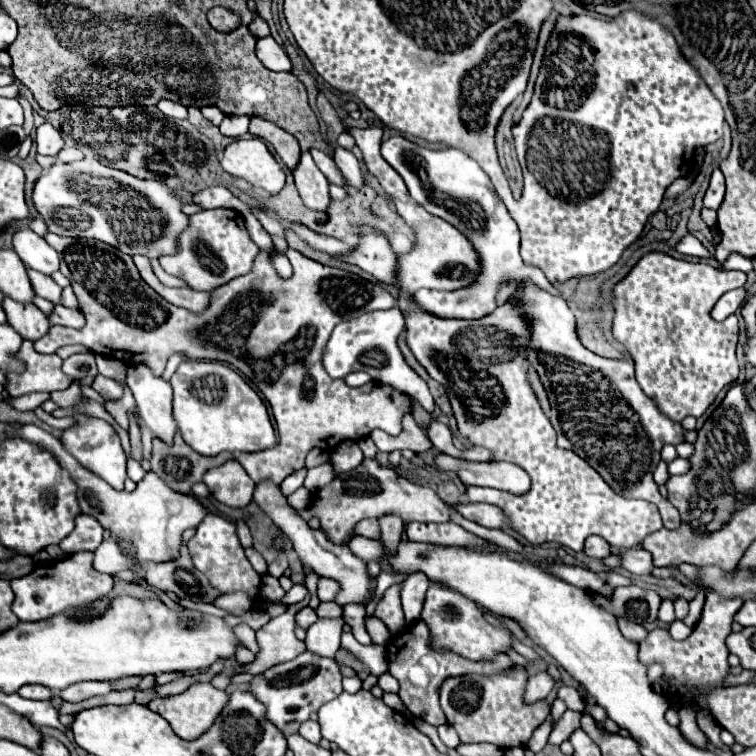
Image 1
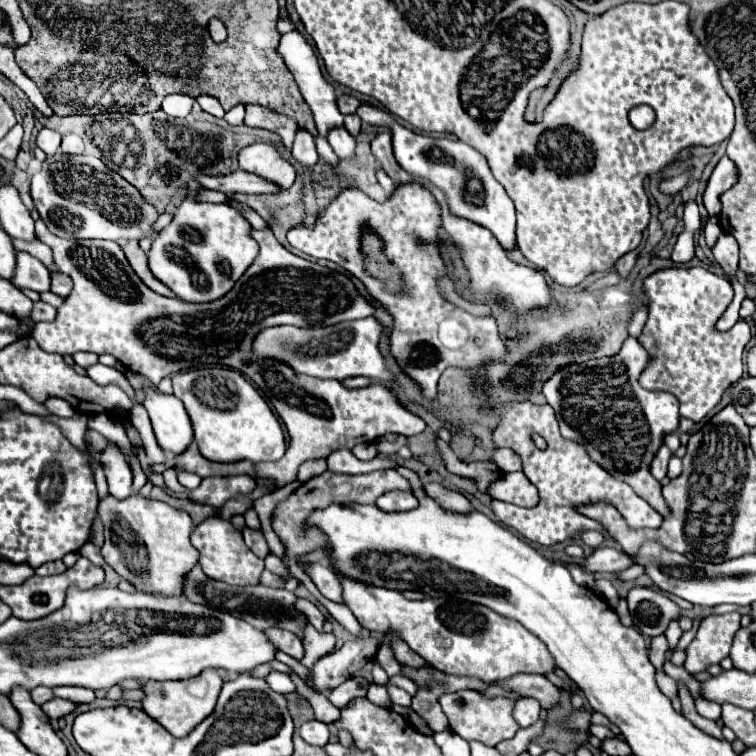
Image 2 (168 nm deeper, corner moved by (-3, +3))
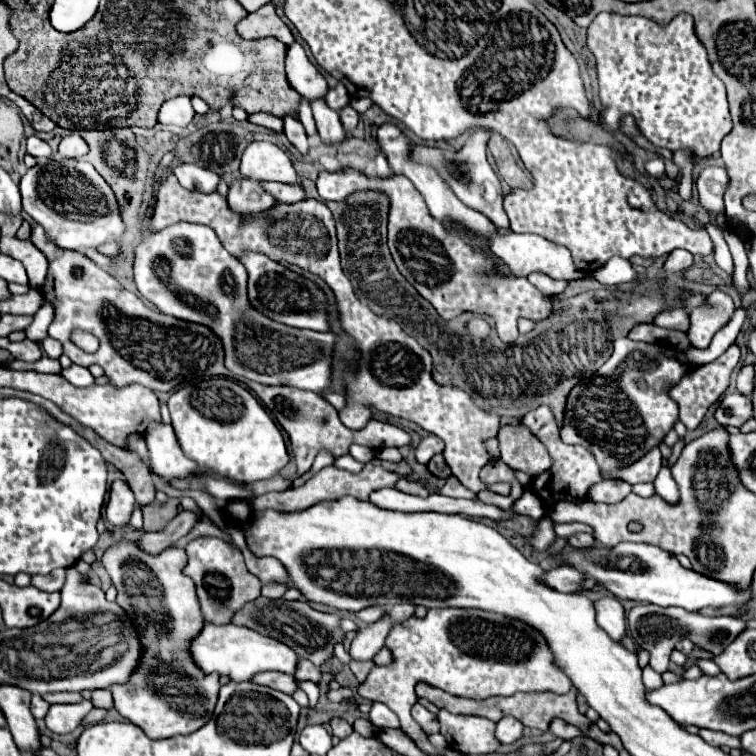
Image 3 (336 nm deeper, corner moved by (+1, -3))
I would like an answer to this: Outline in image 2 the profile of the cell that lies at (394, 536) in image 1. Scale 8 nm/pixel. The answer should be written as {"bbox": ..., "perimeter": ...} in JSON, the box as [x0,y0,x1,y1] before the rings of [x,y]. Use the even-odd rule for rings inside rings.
{"bbox":[376,491,418,511],"perimeter":[[[390,491],[386,495],[382,495],[376,505],[382,511],[408,511],[418,507],[418,499],[412,493],[404,493],[404,491]]]}

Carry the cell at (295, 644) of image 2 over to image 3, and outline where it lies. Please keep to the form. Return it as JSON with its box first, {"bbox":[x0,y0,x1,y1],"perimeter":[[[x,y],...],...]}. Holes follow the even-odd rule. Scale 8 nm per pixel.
{"bbox":[294,659,320,683],"perimeter":[[[302,659],[294,677],[296,677],[298,681],[312,681],[312,683],[320,683],[320,669],[318,669],[318,667],[314,667],[310,661]]]}

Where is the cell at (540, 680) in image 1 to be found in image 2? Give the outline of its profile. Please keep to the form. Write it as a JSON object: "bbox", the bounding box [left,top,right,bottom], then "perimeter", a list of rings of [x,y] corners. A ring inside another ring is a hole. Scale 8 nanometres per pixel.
{"bbox":[514,697,542,727],"perimeter":[[[520,697],[514,707],[514,719],[518,721],[520,727],[528,727],[534,721],[538,721],[540,709],[542,707],[538,705],[538,701],[534,701],[534,697]]]}

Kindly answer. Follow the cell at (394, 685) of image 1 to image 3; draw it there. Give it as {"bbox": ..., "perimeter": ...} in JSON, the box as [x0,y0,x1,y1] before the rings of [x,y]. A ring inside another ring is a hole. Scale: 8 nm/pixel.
{"bbox":[360,609,572,755],"perimeter":[[[430,609],[424,619],[410,617],[396,625],[386,639],[386,647],[392,653],[392,663],[375,666],[360,685],[360,695],[368,701],[378,701],[390,707],[398,715],[402,731],[426,755],[440,755],[440,751],[430,745],[430,741],[420,733],[416,721],[410,717],[410,707],[416,703],[414,687],[420,681],[450,695],[478,701],[494,695],[508,697],[518,691],[550,691],[562,695],[572,687],[570,677],[554,663],[544,635],[538,635],[534,627],[518,619],[510,619],[508,623],[506,615],[492,611]]]}

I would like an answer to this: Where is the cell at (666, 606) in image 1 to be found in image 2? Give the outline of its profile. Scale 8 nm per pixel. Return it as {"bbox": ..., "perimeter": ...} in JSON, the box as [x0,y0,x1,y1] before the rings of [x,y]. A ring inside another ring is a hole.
{"bbox":[664,621,682,649],"perimeter":[[[670,621],[670,625],[668,625],[668,629],[666,629],[666,633],[664,633],[664,635],[668,637],[668,643],[670,643],[670,649],[672,649],[672,647],[676,647],[678,639],[682,637],[682,629],[680,629],[678,621]]]}

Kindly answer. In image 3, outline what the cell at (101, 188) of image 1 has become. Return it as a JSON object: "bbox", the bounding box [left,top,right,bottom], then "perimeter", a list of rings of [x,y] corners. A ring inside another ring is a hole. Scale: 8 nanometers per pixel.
{"bbox":[20,159,124,249],"perimeter":[[[48,159],[42,165],[34,165],[20,179],[20,191],[24,211],[64,249],[98,247],[116,241],[124,233],[124,221],[112,189],[84,159]]]}

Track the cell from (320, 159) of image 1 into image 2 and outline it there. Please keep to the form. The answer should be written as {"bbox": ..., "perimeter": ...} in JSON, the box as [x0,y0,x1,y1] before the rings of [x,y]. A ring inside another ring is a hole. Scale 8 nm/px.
{"bbox":[278,31,344,137],"perimeter":[[[290,31],[290,33],[286,33],[286,35],[280,37],[278,55],[284,59],[286,67],[292,71],[292,75],[294,75],[298,87],[300,87],[302,97],[304,97],[306,103],[310,105],[310,109],[312,109],[312,113],[314,113],[314,119],[316,119],[318,135],[320,135],[320,137],[326,137],[326,133],[330,133],[330,129],[334,129],[334,125],[342,125],[344,115],[338,111],[334,87],[322,77],[322,71],[320,71],[320,65],[318,65],[318,59],[316,59],[312,47],[306,43],[306,39],[304,39],[300,33]]]}

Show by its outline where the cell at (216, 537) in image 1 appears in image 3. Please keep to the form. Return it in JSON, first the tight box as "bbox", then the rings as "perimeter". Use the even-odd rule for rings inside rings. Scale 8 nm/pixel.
{"bbox":[184,537,260,623],"perimeter":[[[200,537],[188,543],[186,547],[188,565],[184,567],[184,575],[188,575],[196,583],[198,601],[204,613],[206,623],[232,623],[232,617],[242,611],[242,607],[260,597],[258,577],[250,575],[244,565],[244,557],[238,547],[224,543],[216,537]]]}

